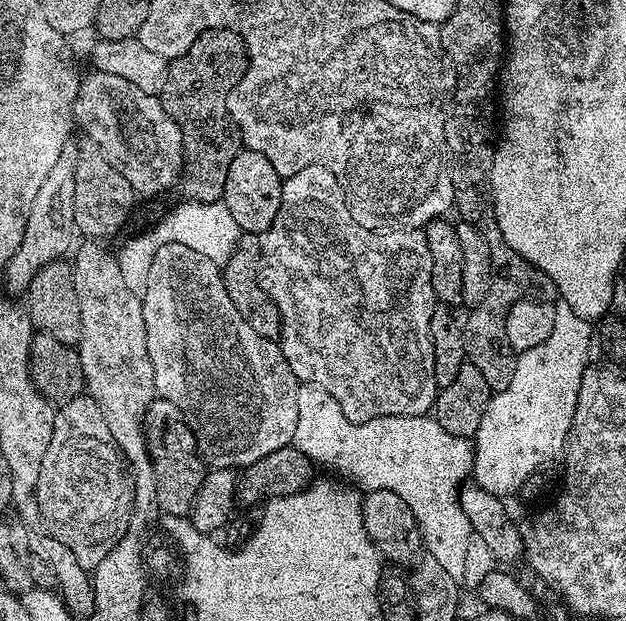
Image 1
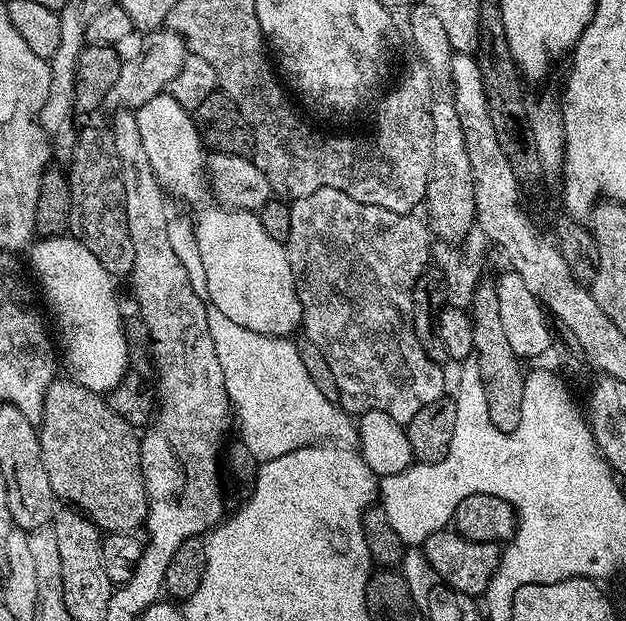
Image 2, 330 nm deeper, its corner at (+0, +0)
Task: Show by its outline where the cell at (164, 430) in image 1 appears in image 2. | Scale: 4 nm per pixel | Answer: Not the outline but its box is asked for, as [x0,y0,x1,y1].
[38,378,148,534]

